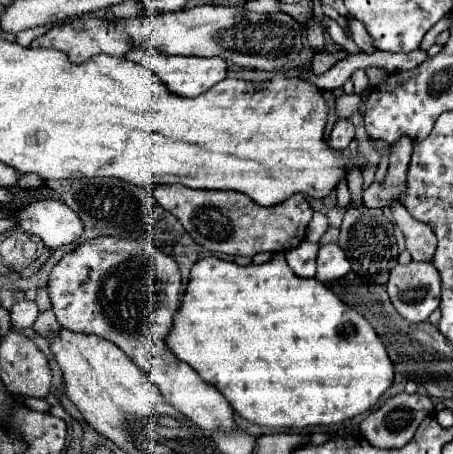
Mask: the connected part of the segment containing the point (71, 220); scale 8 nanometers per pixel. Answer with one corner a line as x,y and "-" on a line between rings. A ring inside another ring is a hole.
58,199
30,203
20,213
18,223
26,233
38,235
50,249
72,243
82,235
82,221
78,221
78,215

